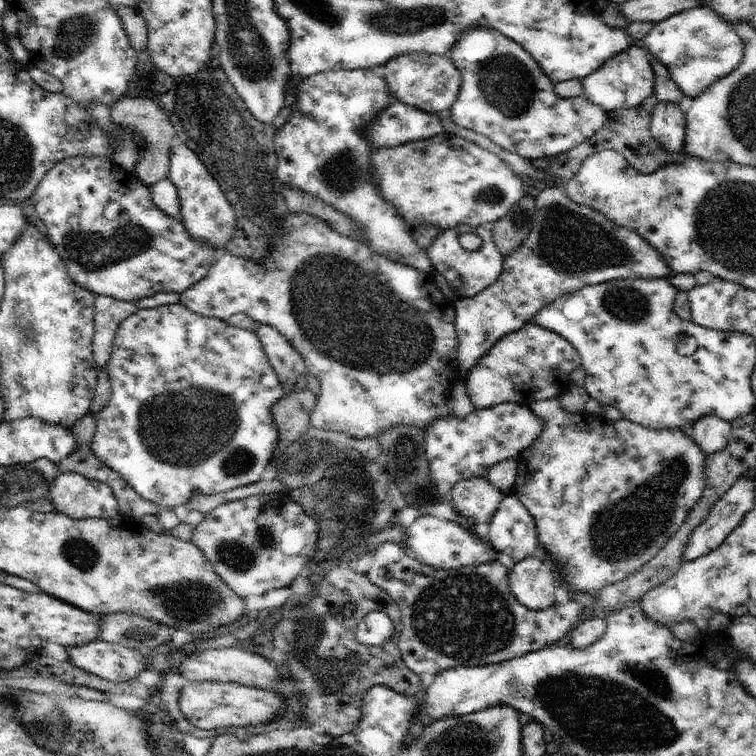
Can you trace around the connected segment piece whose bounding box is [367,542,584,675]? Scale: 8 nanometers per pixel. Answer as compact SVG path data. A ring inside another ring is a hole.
M386 542L377 549L374 564L367 575L370 582L388 592L400 607L403 630L399 638L401 657L406 666L417 675L439 675L462 665L479 667L509 661L544 647L560 644L568 632L584 621L584 607L571 600L563 606L554 604L543 611L531 611L520 604L509 589L510 570L502 566L498 560L459 569L435 569L422 563L398 544Z

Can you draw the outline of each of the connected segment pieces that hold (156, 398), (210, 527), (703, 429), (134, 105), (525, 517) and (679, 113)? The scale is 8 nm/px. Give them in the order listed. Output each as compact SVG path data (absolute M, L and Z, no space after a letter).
M180 302L140 309L123 320L116 329L110 360L103 369L110 380L112 394L108 404L95 414L96 430L91 449L104 466L115 470L144 500L156 503L163 509L174 509L176 506L185 505L194 494L212 496L234 490L238 486L242 488L260 482L262 472L273 462L279 430L273 421L271 408L286 394L286 389L280 384L276 371L269 363L256 331L230 326L225 320L216 317L200 316Z
M288 494L261 496L252 495L245 499L218 505L204 514L204 520L195 528L191 541L214 565L222 580L241 597L262 596L276 588L287 588L305 574L318 546L318 518L308 515L302 506Z
M710 415L697 420L689 429L689 434L702 452L709 457L726 448L731 435L731 424Z
M122 96L113 106L111 120L120 127L128 127L132 132L136 132L137 136L145 142L142 158L135 166L136 176L147 187L168 178L171 142L175 137L175 130L166 113L161 110L160 105L154 103L153 100L148 100L148 97Z
M515 494L500 503L484 532L492 548L508 554L515 563L539 554L539 538L534 517Z
M658 101L651 112L650 134L669 152L684 152L685 106Z

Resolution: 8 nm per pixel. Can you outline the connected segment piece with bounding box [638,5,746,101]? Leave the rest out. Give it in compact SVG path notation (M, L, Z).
M702 5L683 10L662 22L655 23L649 34L638 44L648 50L653 58L657 58L666 67L666 70L671 74L672 80L685 94L686 101L692 101L693 98L700 96L717 80L728 76L735 68L738 68L738 65L746 56L746 47L732 26L721 16L718 16L717 12Z

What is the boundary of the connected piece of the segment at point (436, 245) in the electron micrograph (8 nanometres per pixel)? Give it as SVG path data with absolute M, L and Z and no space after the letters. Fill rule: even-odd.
M456 225L454 228L441 231L429 248L424 251L433 264L434 270L440 272L451 287L456 289L460 299L481 293L494 284L502 272L504 257L495 245L493 232L487 226L474 228L470 225ZM466 233L474 233L482 238L482 246L477 251L470 252L460 246L458 237Z

